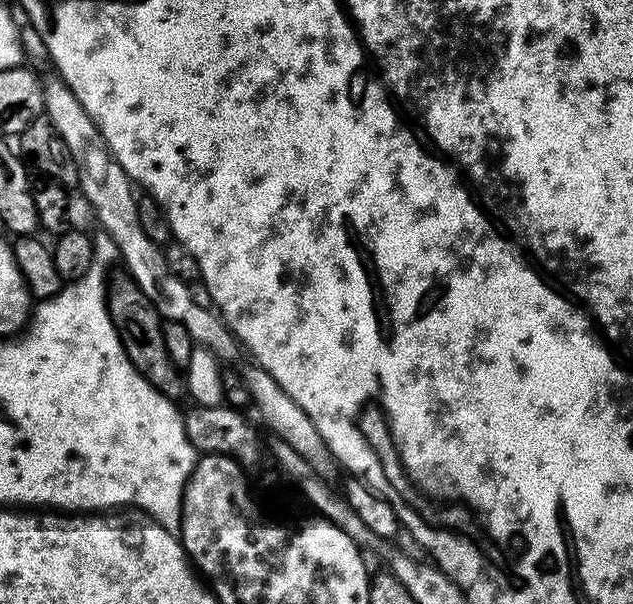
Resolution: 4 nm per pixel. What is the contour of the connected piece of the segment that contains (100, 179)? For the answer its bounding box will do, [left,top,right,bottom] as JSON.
[43,79,241,362]

